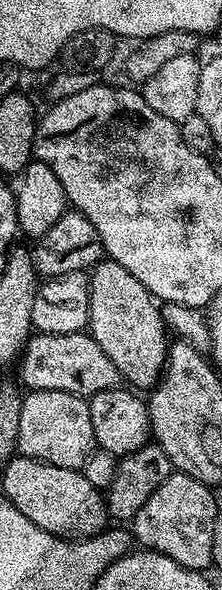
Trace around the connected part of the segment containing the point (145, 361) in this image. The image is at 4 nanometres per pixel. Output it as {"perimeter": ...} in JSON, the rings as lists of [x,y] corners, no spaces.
{"perimeter":[[[108,258],[102,259],[92,269],[89,293],[89,335],[95,338],[95,342],[99,342],[103,354],[115,362],[115,370],[119,370],[126,385],[137,390],[152,390],[161,379],[171,343],[169,338],[165,338],[167,329],[158,301],[149,293],[147,286],[135,278],[135,274],[123,270],[119,262]]]}

